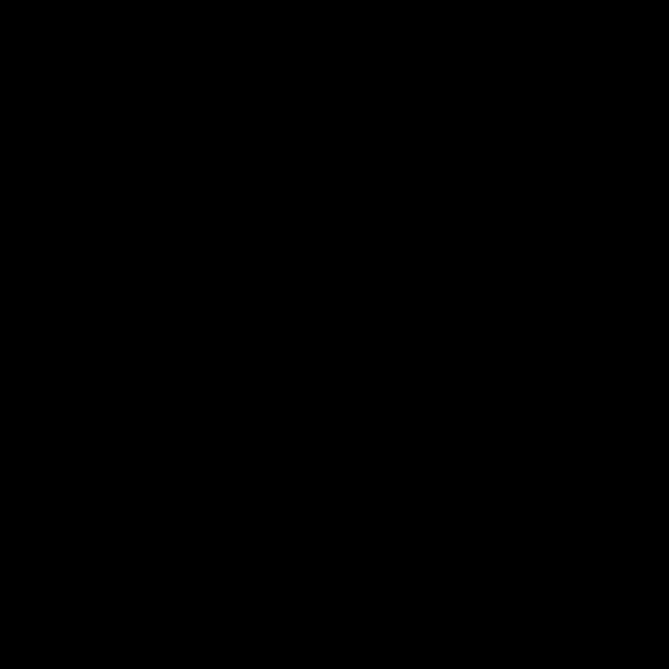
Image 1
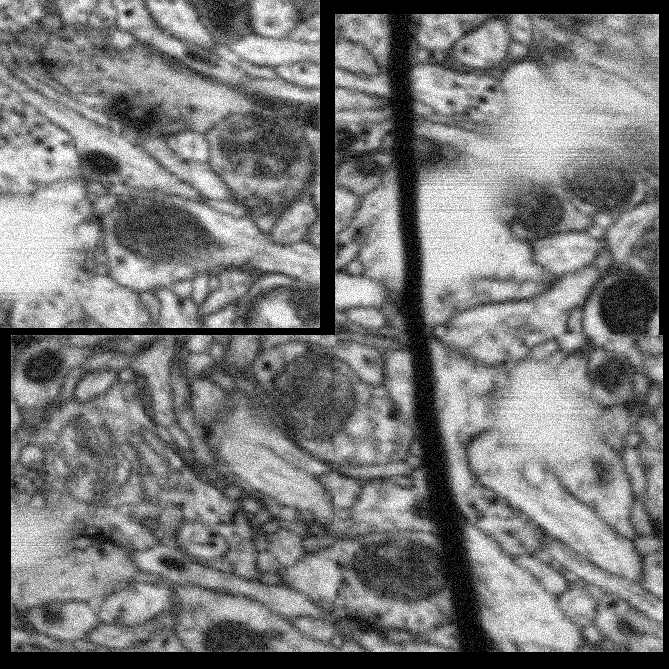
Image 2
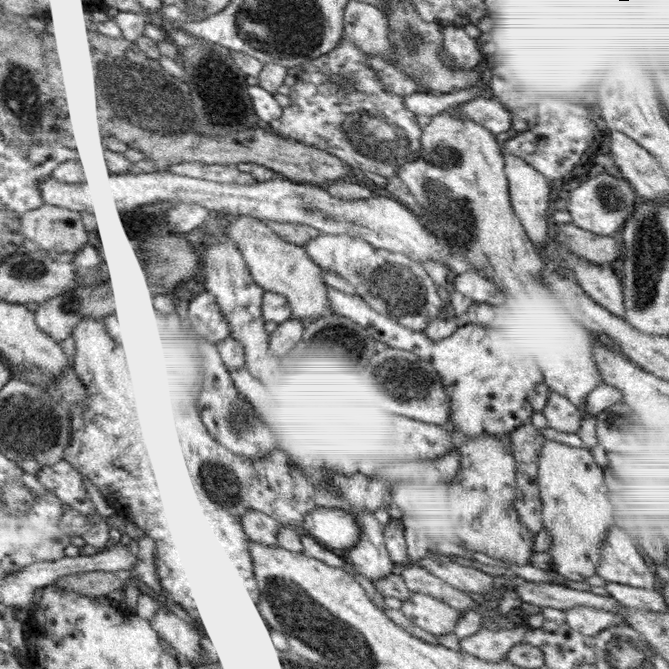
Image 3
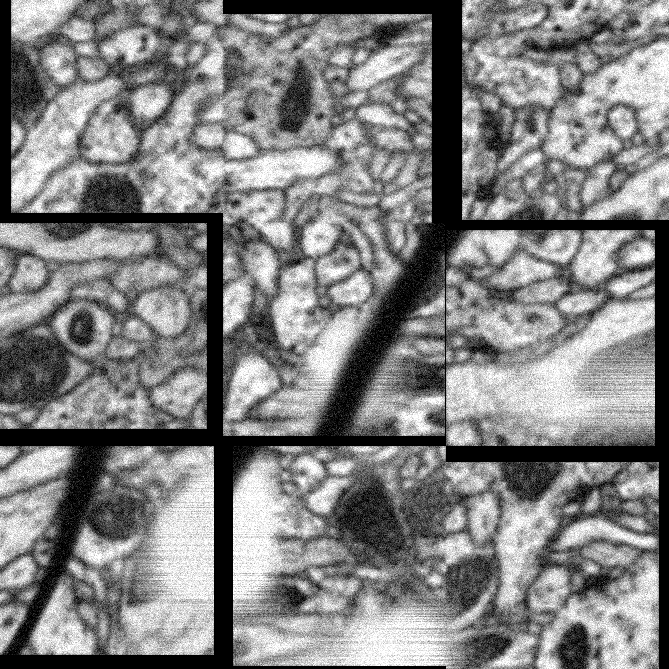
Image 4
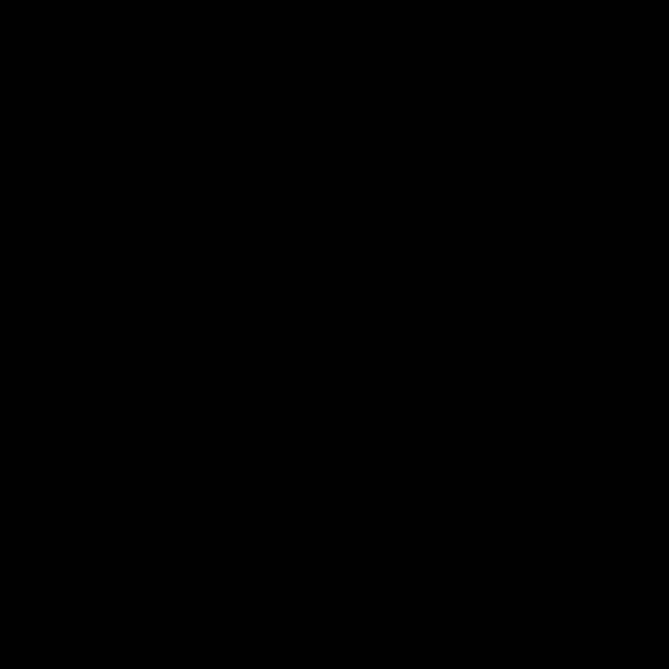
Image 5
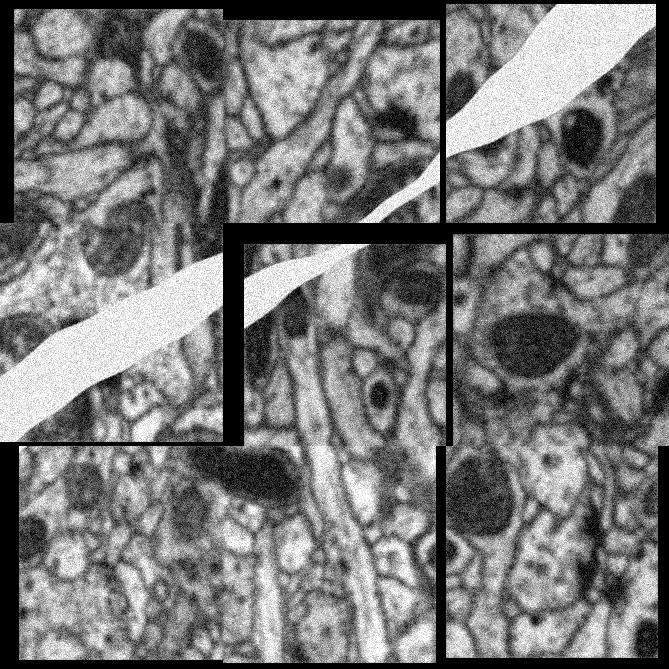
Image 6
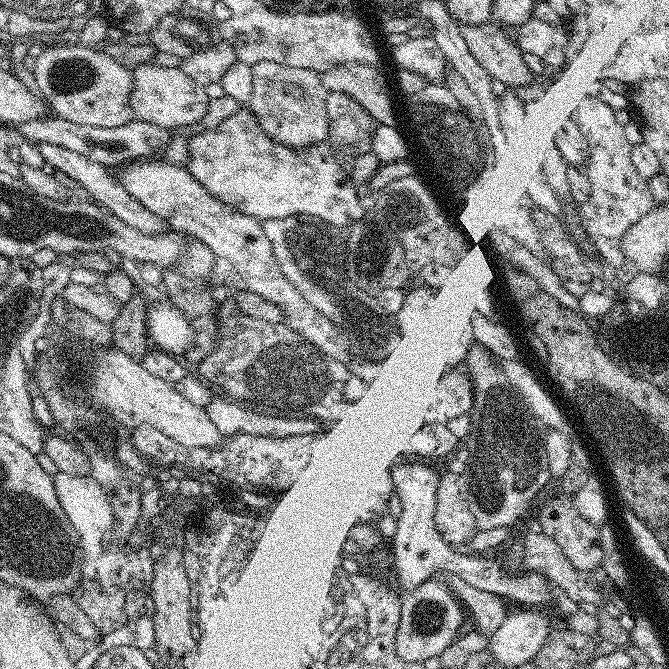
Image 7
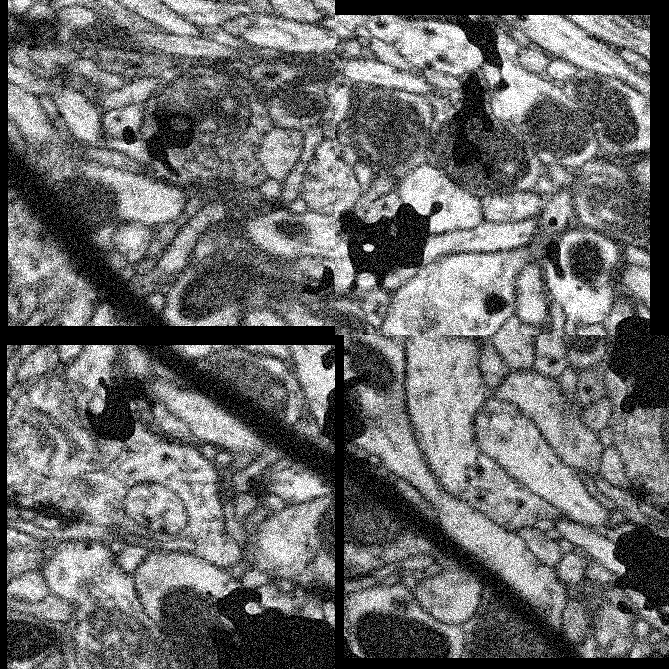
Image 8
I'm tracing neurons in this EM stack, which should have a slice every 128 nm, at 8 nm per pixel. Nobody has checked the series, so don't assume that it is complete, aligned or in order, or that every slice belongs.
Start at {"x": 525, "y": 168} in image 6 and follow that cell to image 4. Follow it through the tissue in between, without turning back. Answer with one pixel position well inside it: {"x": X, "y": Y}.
{"x": 523, "y": 269}

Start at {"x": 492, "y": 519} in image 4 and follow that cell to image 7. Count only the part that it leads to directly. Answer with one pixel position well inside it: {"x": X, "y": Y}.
{"x": 231, "y": 419}

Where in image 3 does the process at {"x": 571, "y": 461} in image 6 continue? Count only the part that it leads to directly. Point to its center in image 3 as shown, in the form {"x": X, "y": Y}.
{"x": 62, "y": 479}

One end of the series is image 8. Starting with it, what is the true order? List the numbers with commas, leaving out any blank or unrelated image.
8, 2, 7, 3, 4, 6

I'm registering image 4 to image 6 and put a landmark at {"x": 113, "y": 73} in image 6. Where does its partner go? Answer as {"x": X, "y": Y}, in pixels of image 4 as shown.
{"x": 287, "y": 339}

